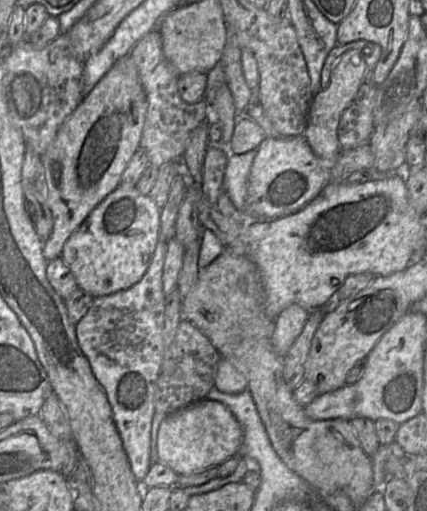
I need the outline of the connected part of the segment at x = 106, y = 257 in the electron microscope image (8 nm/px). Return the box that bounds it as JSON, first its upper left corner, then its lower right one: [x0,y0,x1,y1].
[61,187,161,298]

